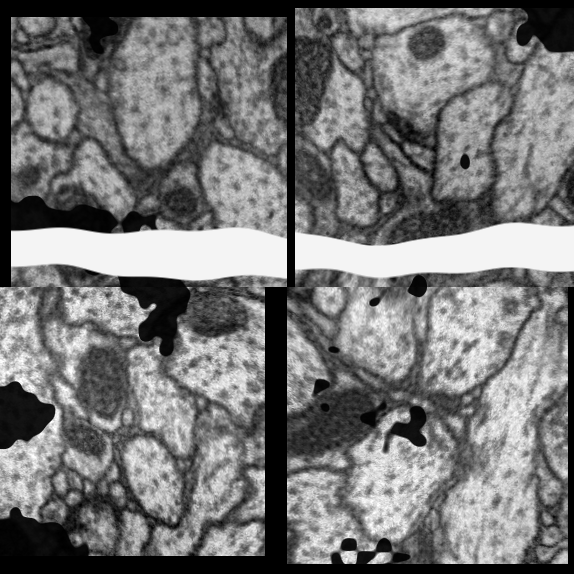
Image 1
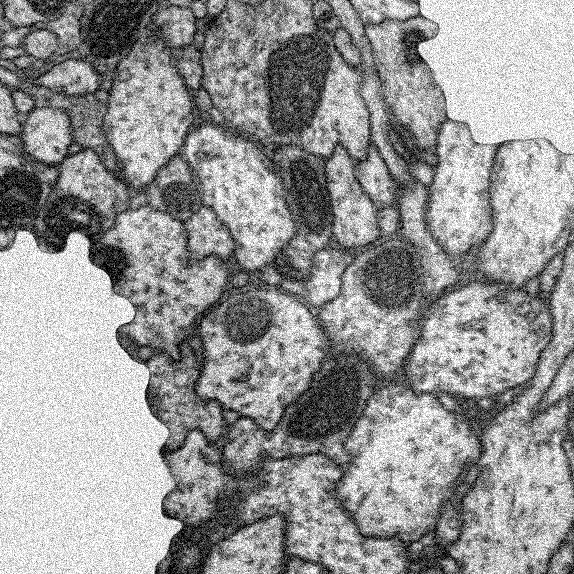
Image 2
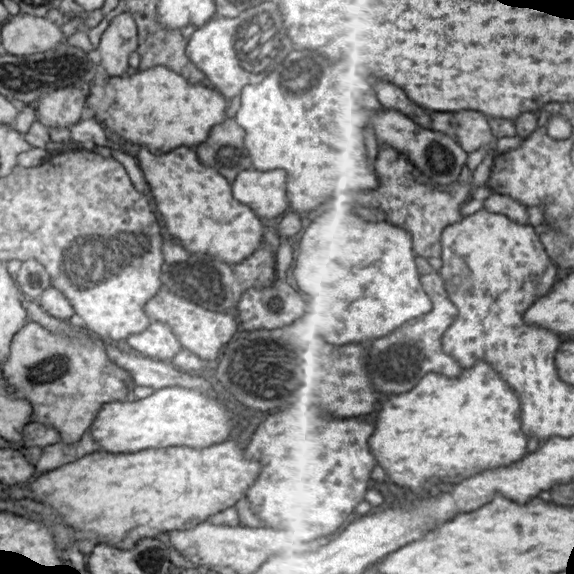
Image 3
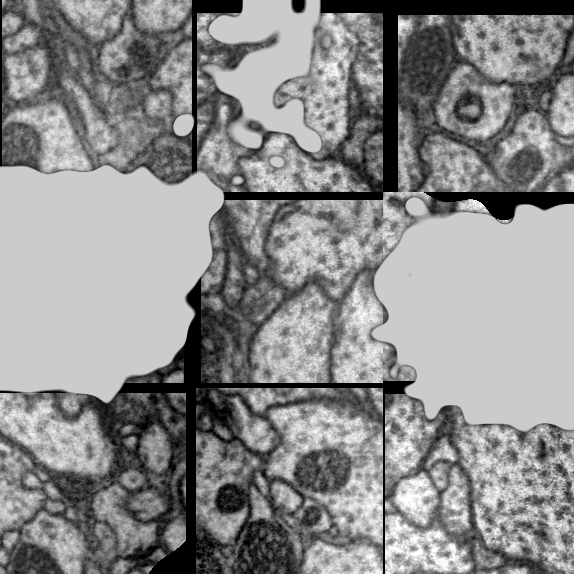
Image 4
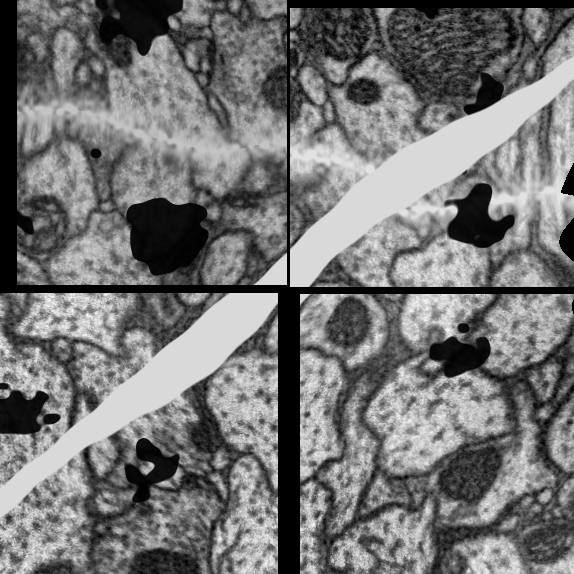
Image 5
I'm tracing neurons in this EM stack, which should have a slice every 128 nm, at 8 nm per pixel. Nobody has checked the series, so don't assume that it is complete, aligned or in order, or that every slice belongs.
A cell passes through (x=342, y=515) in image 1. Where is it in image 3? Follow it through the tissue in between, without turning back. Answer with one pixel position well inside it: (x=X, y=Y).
(x=495, y=269)

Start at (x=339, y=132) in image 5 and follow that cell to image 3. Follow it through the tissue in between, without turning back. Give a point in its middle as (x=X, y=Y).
(x=158, y=341)

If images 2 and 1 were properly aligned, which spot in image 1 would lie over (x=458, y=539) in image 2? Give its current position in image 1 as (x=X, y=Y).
(x=433, y=551)

